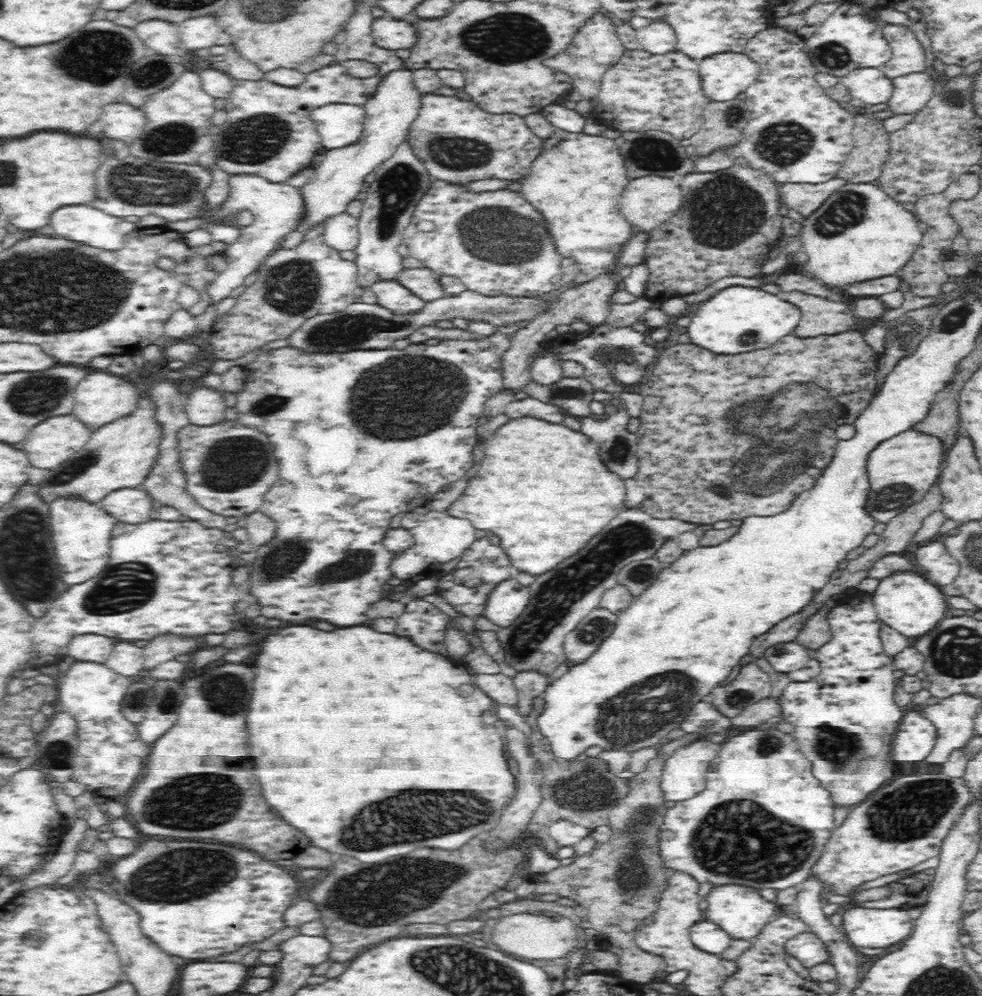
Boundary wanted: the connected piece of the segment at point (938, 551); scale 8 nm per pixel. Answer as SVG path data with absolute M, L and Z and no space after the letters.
M927 541L914 552L914 560L922 568L928 582L943 587L952 584L960 574L960 565L947 551L943 541Z

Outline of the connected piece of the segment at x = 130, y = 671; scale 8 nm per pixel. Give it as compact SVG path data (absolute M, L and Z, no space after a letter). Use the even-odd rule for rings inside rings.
M117 640L110 653L106 666L118 674L131 677L144 669L142 650L129 641Z

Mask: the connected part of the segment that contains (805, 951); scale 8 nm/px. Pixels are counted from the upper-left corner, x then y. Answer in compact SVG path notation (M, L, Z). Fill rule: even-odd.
M814 933L794 936L786 942L783 952L798 959L808 969L828 962L830 953L827 944Z

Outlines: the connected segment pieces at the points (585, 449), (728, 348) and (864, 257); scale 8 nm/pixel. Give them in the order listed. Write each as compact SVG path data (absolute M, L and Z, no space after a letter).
M538 418L510 419L488 440L484 452L480 470L446 513L469 520L475 530L496 534L511 566L520 572L540 576L552 570L582 550L592 536L625 509L624 480L604 466L598 454L598 444L580 432L568 430L562 423L552 424Z
M734 285L698 304L690 318L688 336L692 344L712 350L714 354L740 354L768 348L778 342L778 338L792 334L800 322L800 309L761 288Z
M846 183L839 192L833 193L818 210L805 217L799 240L802 251L808 260L802 264L802 274L812 280L818 280L824 287L843 291L854 283L870 282L901 271L916 252L922 231L918 228L917 218L904 208L904 204L893 200L878 185L872 183Z

